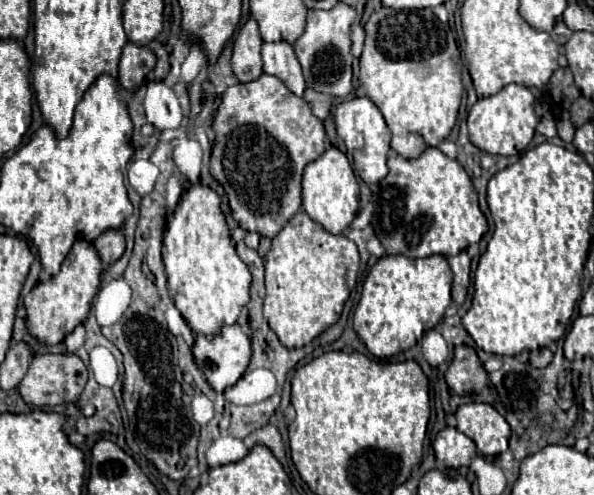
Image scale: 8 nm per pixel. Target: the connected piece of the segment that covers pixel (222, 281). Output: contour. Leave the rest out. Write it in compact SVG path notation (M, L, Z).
M191 185L171 217L163 235L163 263L167 283L173 291L175 307L187 321L195 335L213 339L225 325L239 321L241 309L249 303L251 273L249 267L235 253L225 217L221 213L219 195L199 185Z

